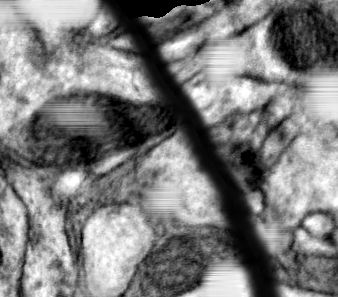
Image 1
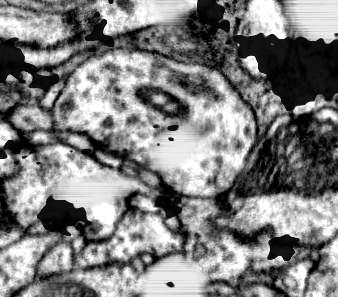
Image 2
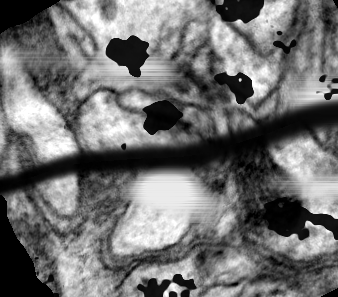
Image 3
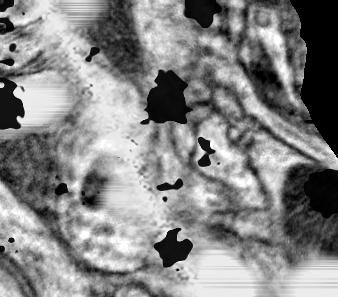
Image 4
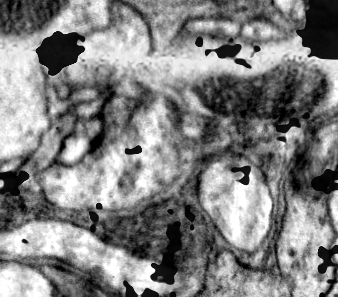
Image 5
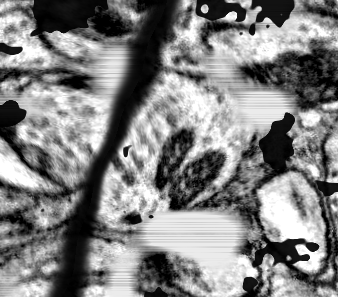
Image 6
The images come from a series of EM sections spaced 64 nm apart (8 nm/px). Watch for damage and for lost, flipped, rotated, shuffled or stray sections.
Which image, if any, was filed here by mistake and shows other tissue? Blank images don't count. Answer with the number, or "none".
none

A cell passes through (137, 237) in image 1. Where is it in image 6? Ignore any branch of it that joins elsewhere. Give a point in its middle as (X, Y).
(295, 224)

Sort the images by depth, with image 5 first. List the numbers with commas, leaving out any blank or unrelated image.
5, 3, 1, 4, 2, 6

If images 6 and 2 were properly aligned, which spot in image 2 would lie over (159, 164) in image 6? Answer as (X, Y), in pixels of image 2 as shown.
(158, 112)

